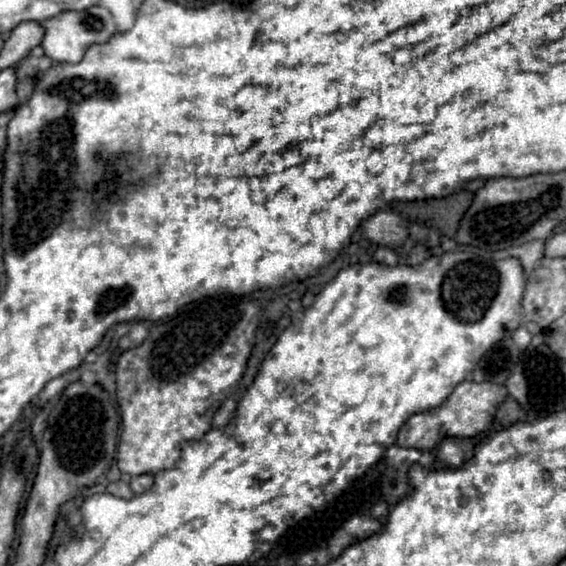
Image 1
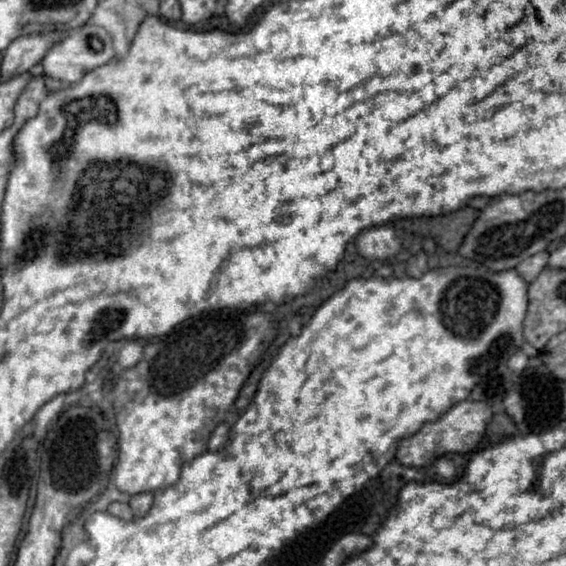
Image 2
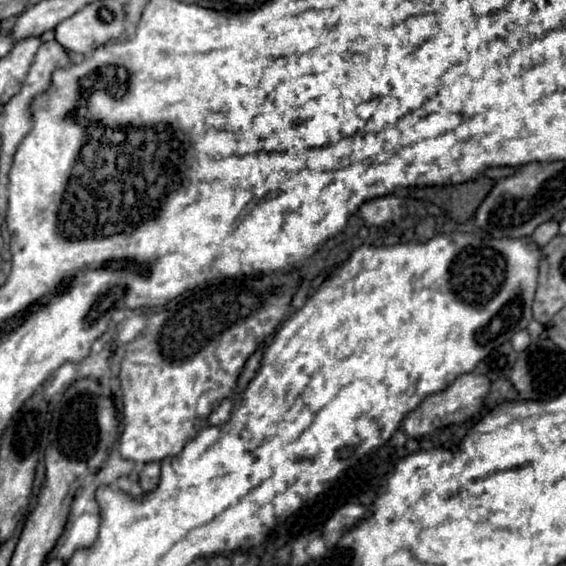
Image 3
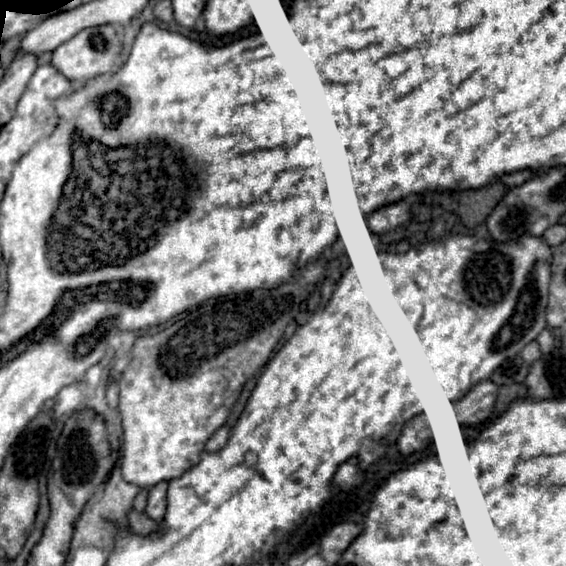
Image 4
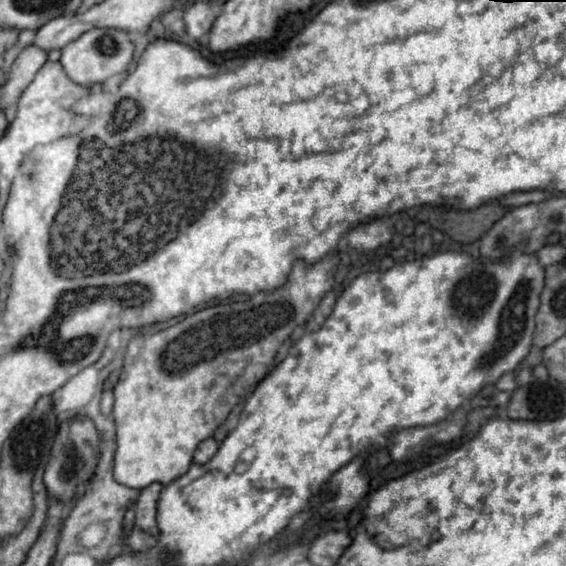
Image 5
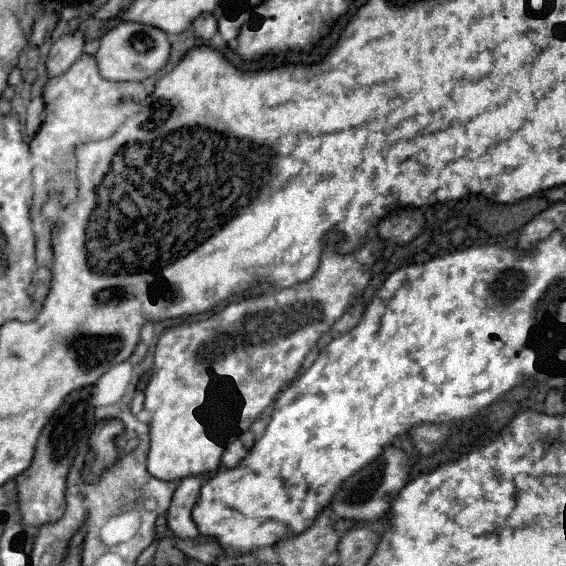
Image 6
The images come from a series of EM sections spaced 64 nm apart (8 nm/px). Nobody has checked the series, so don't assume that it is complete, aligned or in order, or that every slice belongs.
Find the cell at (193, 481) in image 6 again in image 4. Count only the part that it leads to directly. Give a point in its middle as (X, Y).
(156, 510)

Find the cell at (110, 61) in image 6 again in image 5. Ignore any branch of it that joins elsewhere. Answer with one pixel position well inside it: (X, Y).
(92, 59)

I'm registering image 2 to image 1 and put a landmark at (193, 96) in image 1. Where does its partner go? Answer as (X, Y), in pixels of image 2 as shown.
(190, 115)

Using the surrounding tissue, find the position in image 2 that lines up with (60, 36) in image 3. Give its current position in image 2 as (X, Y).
(52, 66)

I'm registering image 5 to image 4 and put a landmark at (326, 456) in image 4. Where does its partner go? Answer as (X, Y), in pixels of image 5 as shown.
(321, 466)

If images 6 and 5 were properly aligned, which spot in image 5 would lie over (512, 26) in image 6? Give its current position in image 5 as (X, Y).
(480, 28)

